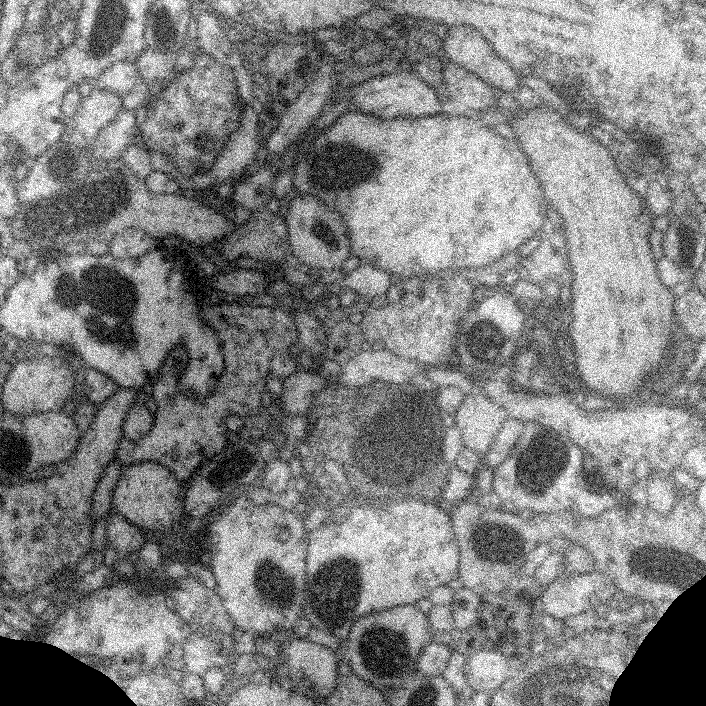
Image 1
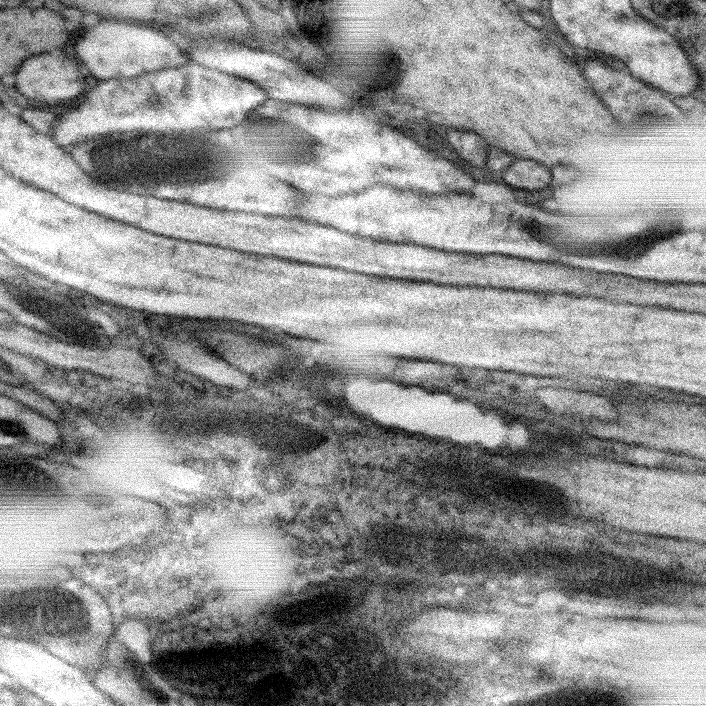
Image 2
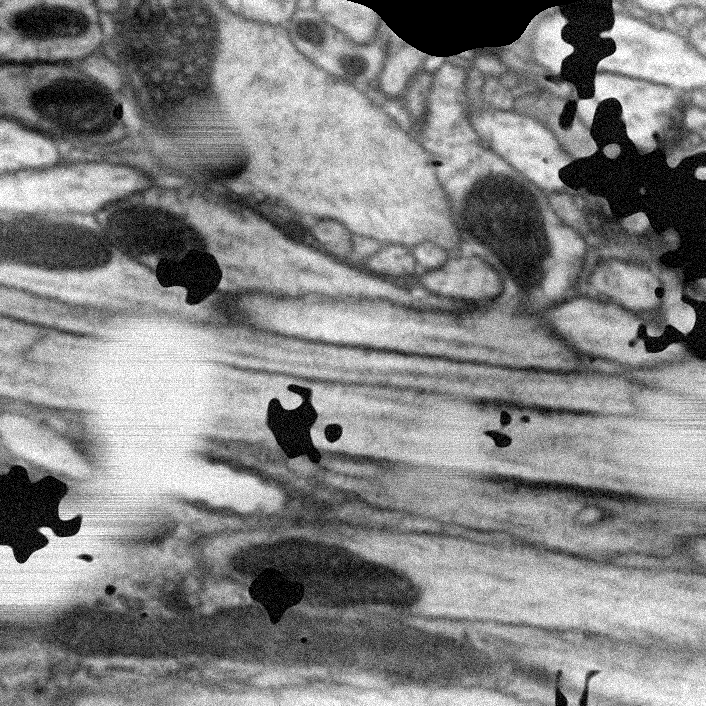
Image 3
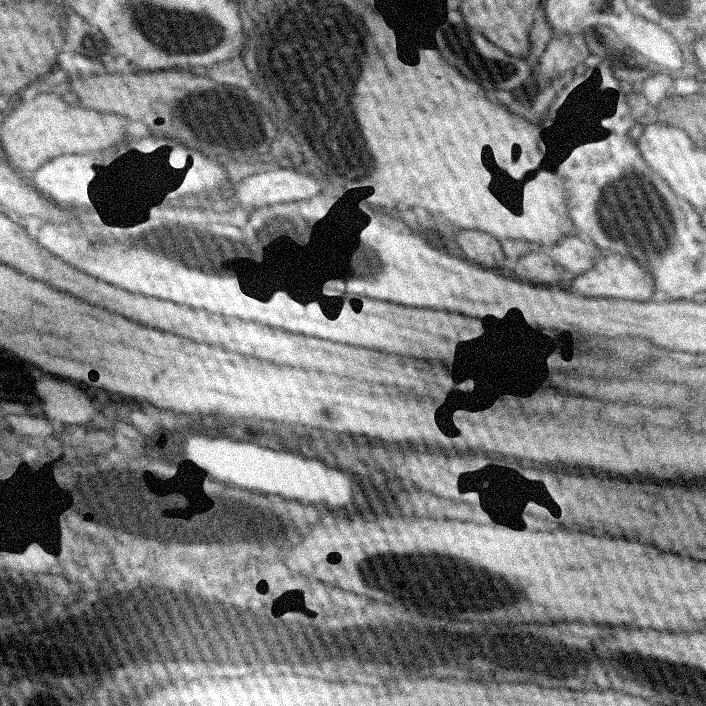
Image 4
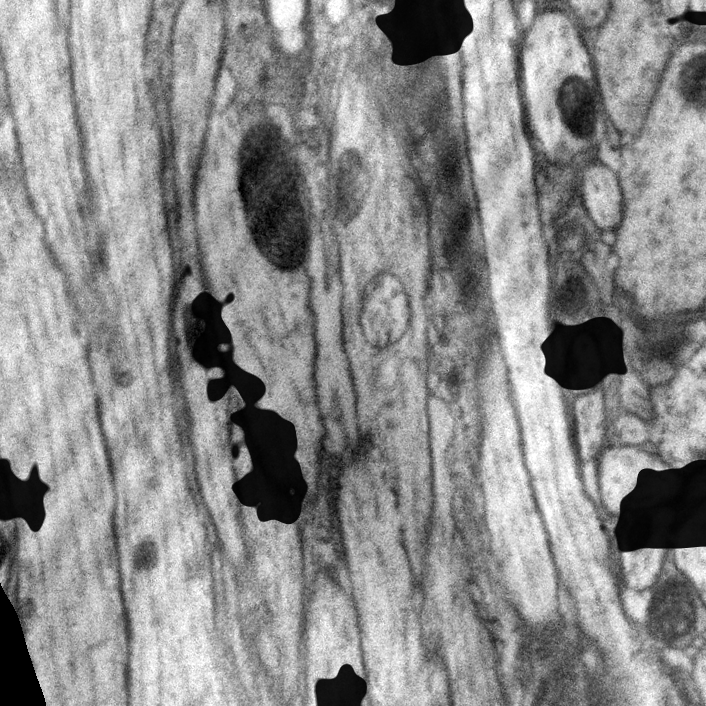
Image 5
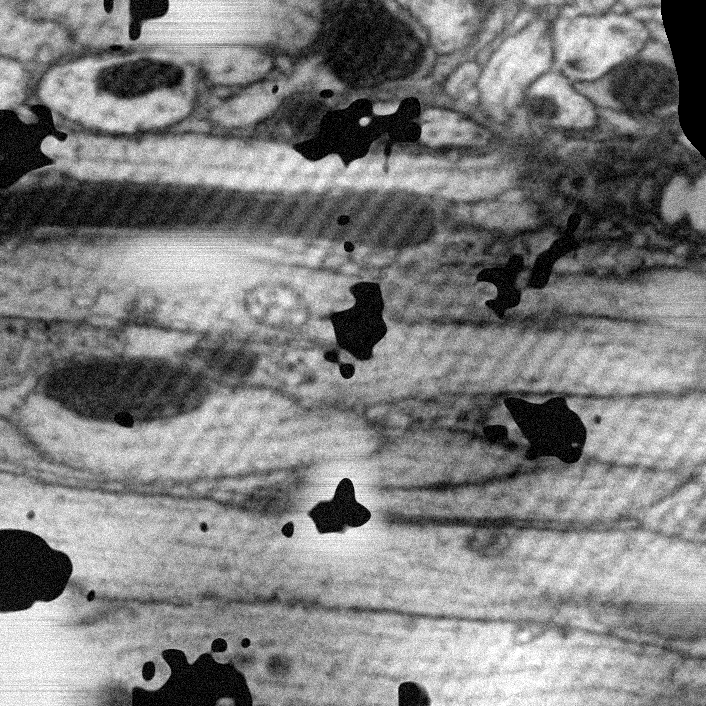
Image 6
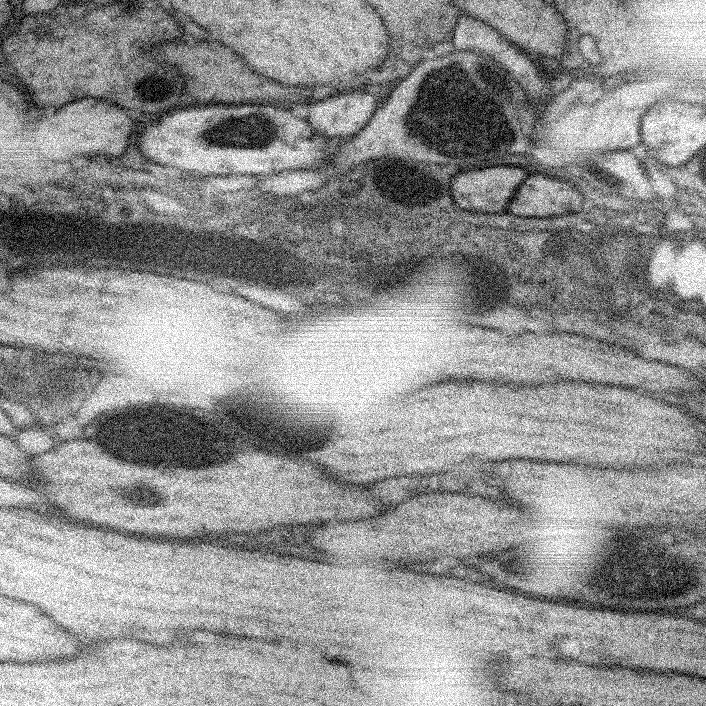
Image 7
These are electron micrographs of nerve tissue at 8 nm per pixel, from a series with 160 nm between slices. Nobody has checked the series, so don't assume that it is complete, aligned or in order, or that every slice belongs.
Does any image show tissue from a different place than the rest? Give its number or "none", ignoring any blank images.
1

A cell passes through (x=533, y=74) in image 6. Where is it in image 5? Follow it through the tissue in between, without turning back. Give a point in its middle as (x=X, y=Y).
(x=630, y=479)

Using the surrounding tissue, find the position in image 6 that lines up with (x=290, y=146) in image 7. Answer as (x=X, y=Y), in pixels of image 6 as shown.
(x=209, y=90)

